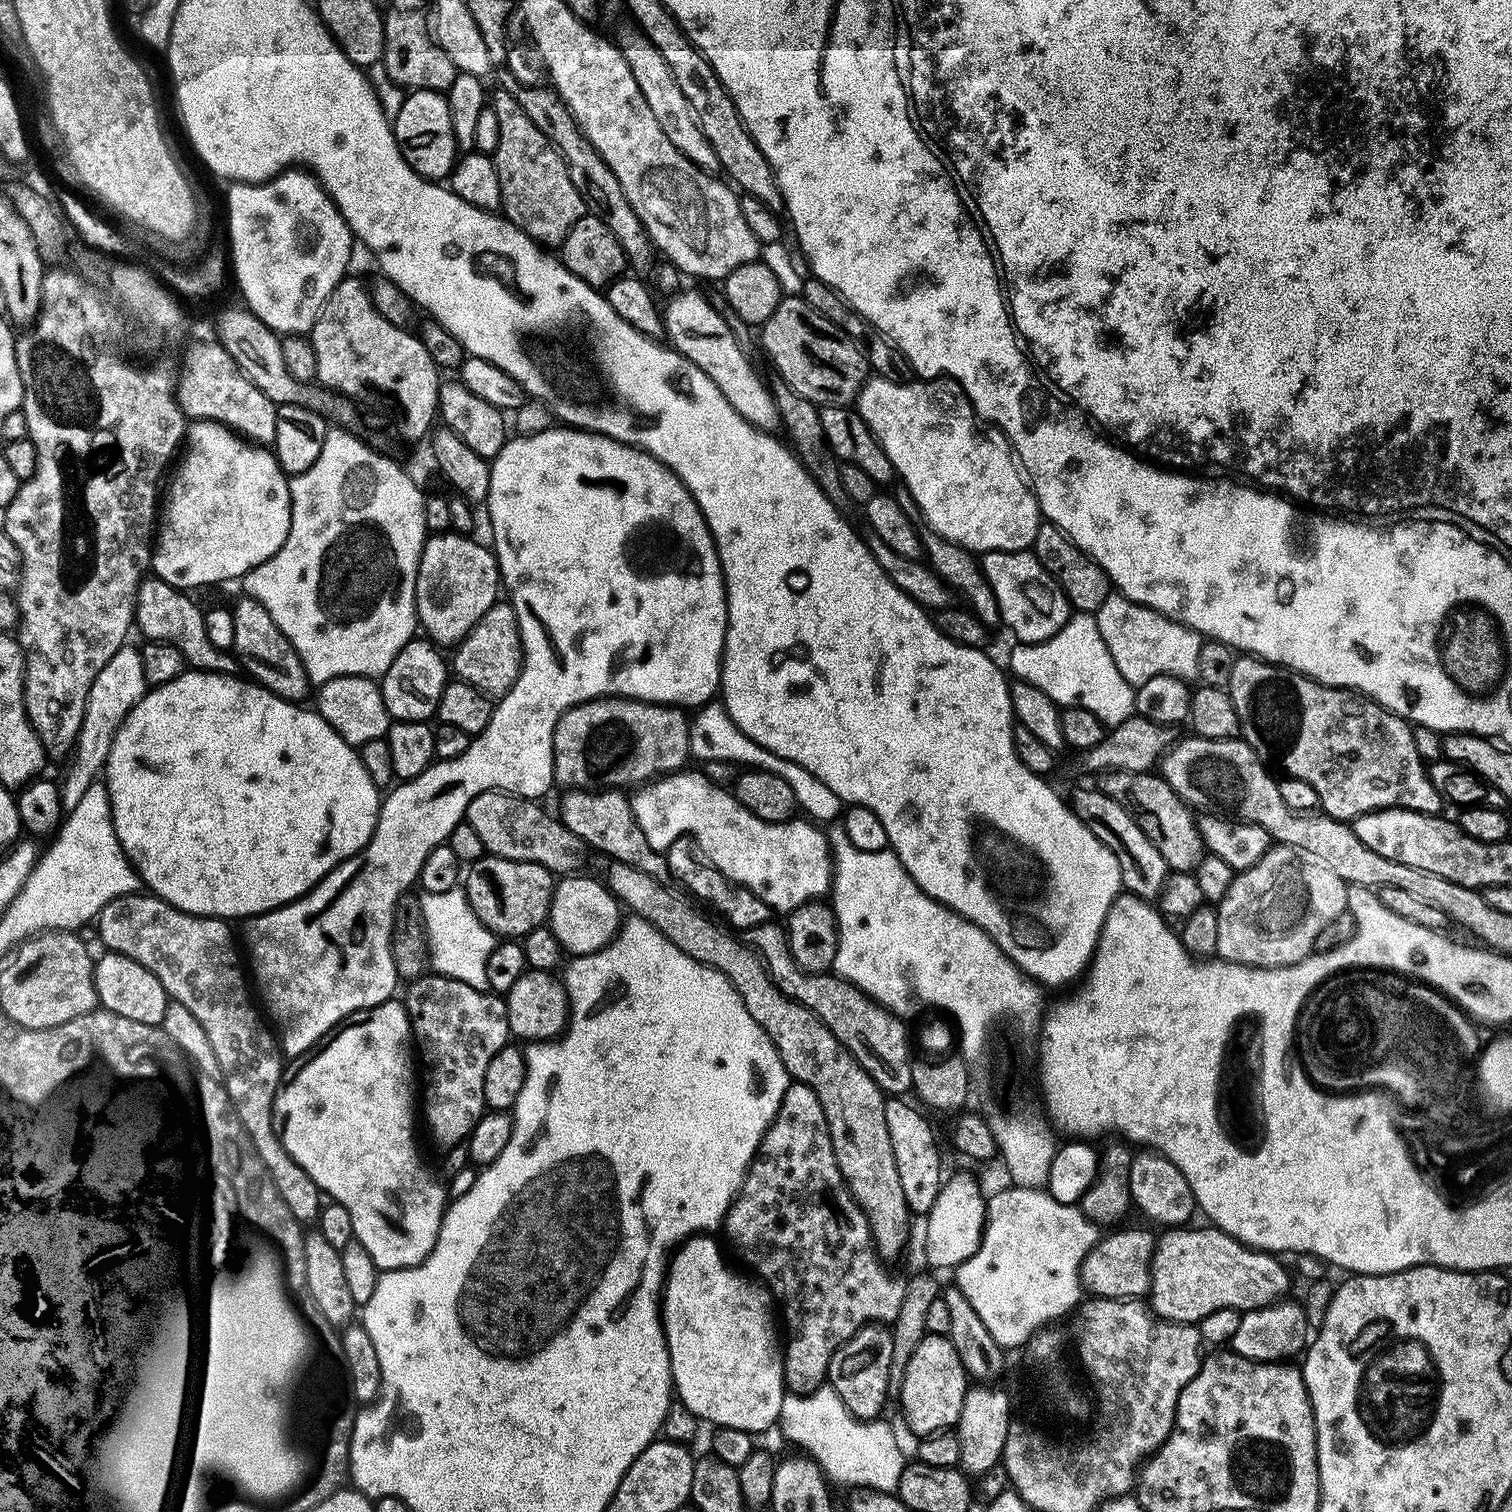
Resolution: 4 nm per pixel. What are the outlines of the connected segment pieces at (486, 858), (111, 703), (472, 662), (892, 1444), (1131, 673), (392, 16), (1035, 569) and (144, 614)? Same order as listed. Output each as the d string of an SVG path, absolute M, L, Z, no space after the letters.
M483 855L467 869L462 887L474 914L500 938L522 938L549 919L553 892L557 886L554 874L534 862L507 860L501 856Z
M139 647L120 648L118 654L114 654L114 658L110 658L110 662L102 666L102 670L98 670L98 678L94 678L94 686L90 686L90 694L86 698L86 710L76 744L67 761L69 764L64 772L64 781L61 779L58 784L60 802L65 809L78 806L82 794L86 794L86 790L90 790L90 786L97 783L98 777L104 771L104 763L108 760L114 734L118 734L126 714L130 714L130 710L144 697L145 691Z
M497 602L482 614L482 618L471 628L458 645L461 652L450 656L450 668L460 674L463 668L472 671L470 682L489 698L505 696L514 686L524 665L524 647L520 641L520 623L511 603Z
M825 1382L820 1385L819 1388L813 1390L813 1392L807 1394L788 1394L785 1395L782 1402L782 1410L780 1411L780 1419L778 1421L778 1429L784 1436L789 1436L794 1443L797 1444L797 1449L803 1450L807 1455L811 1456L821 1468L824 1469L824 1475L828 1477L829 1481L833 1485L836 1484L853 1484L856 1490L871 1490L874 1492L886 1492L891 1493L898 1486L898 1482L902 1478L902 1470L906 1466L906 1459L900 1453L900 1444L896 1441L896 1436L892 1433L892 1428L888 1424L880 1424L881 1422L865 1422L858 1419L854 1414L850 1414L850 1410L846 1410L846 1402L842 1402L842 1398L838 1398L838 1394L832 1389L832 1385Z
M1113 594L1102 602L1102 606L1094 613L1098 634L1102 634L1102 642L1106 642L1106 650L1110 650L1110 658L1114 658L1114 666L1118 666L1118 674L1126 678L1126 682L1138 686L1142 682L1150 682L1150 678L1159 676L1177 676L1180 680L1191 681L1198 670L1198 650L1202 643L1200 633L1194 629L1163 616L1153 608L1135 604L1130 598Z
M392 4L383 9L384 14L384 59L382 69L396 84L401 84L404 90L425 88L431 92L447 93L448 87L454 82L457 71L454 62L450 62L450 54L437 44L436 37L430 31L430 20L416 4Z
M994 550L979 557L983 572L994 598L998 602L1003 627L1008 627L1022 644L1040 644L1049 640L1070 618L1070 605L1062 586L1038 562L1035 551L1003 552Z
M155 574L145 575L136 595L135 627L140 627L144 640L170 642L177 650L182 650L182 658L189 669L198 672L221 672L223 676L231 676L241 671L239 660L231 651L214 646L206 634L204 621L205 609L199 608L191 600L187 591L170 586Z

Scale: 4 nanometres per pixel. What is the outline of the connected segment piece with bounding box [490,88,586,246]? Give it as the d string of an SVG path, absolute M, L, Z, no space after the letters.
M498 88L491 93L490 98L490 107L498 119L498 144L492 157L495 168L498 170L500 208L503 215L537 244L558 246L566 238L570 226L574 226L578 218L586 215L586 205L582 194L574 190L574 182L570 182L570 170L560 151L550 143L546 134L542 134L542 130L538 130L538 126L534 126L530 118L526 118L526 110L522 110L515 95L510 92L507 96L502 96L502 88Z

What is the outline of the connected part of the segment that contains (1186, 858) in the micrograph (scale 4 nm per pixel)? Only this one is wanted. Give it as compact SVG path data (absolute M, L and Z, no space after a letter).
M1111 770L1101 773L1097 780L1096 787L1100 792L1114 798L1127 812L1131 812L1139 829L1146 834L1149 845L1162 854L1171 871L1195 871L1204 854L1195 813L1184 800L1178 798L1163 776L1151 771L1132 773L1126 770Z

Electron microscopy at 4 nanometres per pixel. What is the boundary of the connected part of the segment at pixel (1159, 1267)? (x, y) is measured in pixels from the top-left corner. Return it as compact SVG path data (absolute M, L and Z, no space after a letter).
M1172 1226L1159 1233L1156 1252L1152 1256L1152 1284L1148 1288L1150 1307L1162 1320L1173 1320L1175 1324L1199 1325L1206 1314L1214 1310L1237 1308L1242 1314L1254 1308L1283 1301L1288 1292L1288 1272L1283 1259L1271 1252L1259 1252L1256 1248L1238 1242L1220 1228L1192 1228L1193 1226Z

